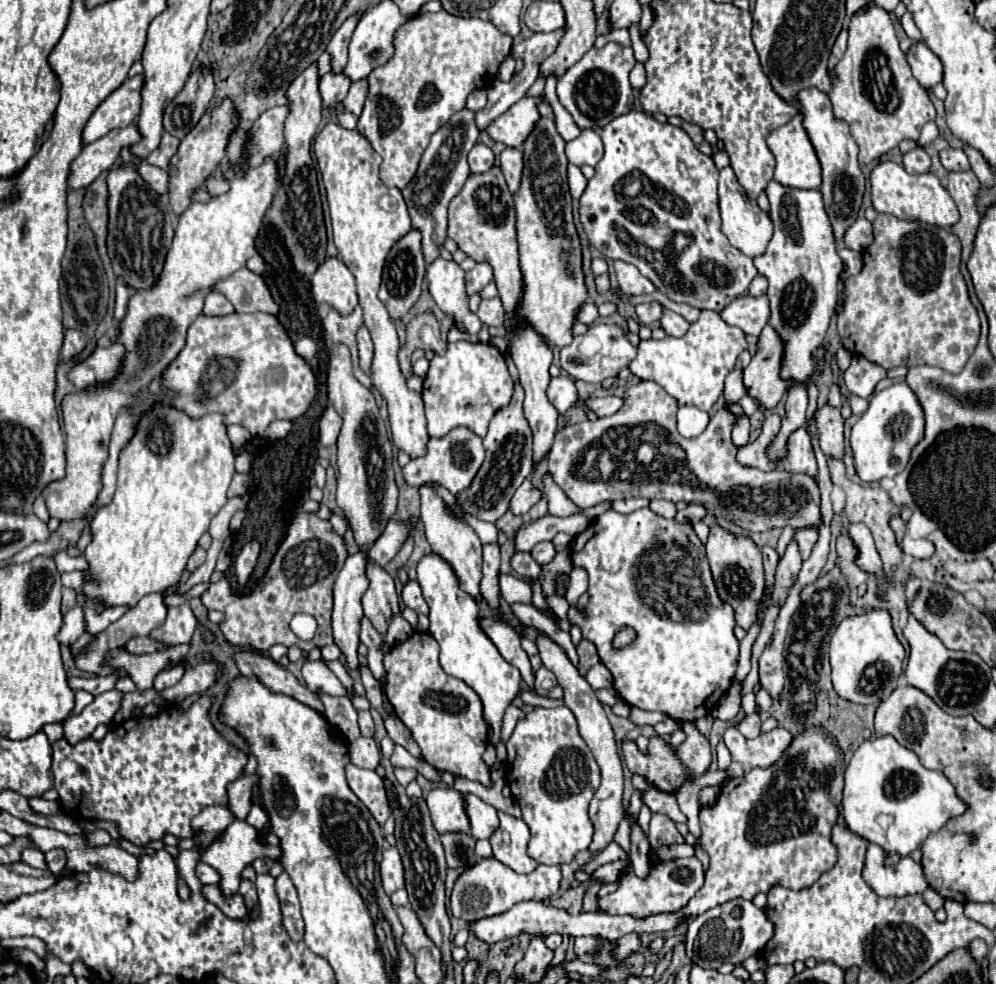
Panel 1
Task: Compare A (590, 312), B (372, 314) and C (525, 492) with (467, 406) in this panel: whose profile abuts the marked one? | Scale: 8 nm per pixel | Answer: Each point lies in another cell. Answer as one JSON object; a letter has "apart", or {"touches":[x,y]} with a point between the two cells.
{"A":"apart","B":{"touches":[425,415]},"C":"apart"}

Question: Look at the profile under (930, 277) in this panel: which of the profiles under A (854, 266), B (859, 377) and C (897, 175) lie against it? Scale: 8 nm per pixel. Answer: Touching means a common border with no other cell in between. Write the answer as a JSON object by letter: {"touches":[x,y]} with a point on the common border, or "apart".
{"A":{"touches":[861,268]},"B":{"touches":[871,361]},"C":{"touches":[914,220]}}

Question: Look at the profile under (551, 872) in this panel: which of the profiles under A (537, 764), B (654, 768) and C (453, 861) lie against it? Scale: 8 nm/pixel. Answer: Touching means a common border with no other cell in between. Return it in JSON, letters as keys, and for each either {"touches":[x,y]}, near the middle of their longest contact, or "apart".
{"A":{"touches":[549,864]},"B":"apart","C":{"touches":[472,865]}}

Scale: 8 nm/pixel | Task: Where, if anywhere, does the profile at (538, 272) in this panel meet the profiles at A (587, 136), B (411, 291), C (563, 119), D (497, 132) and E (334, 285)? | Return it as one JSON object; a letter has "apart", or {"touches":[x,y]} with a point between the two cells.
{"A":{"touches":[565,153]},"B":"apart","C":{"touches":[555,124]},"D":{"touches":[535,124]},"E":"apart"}

